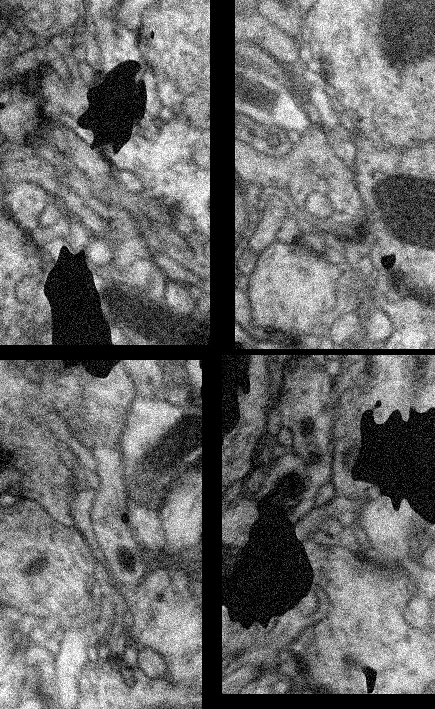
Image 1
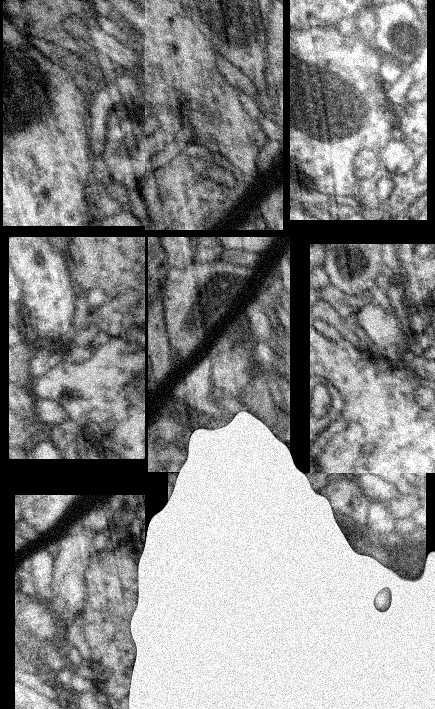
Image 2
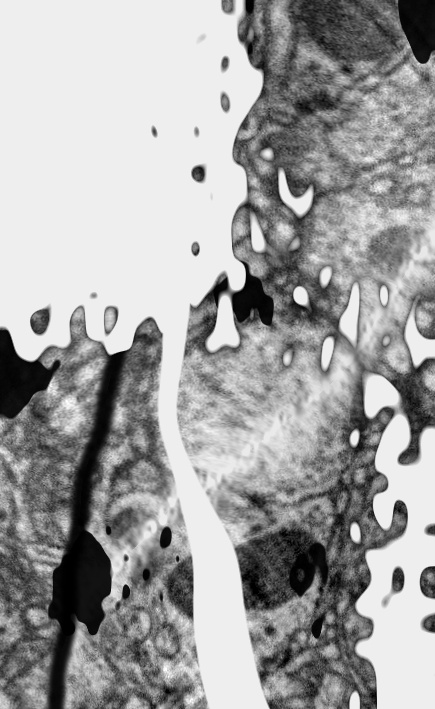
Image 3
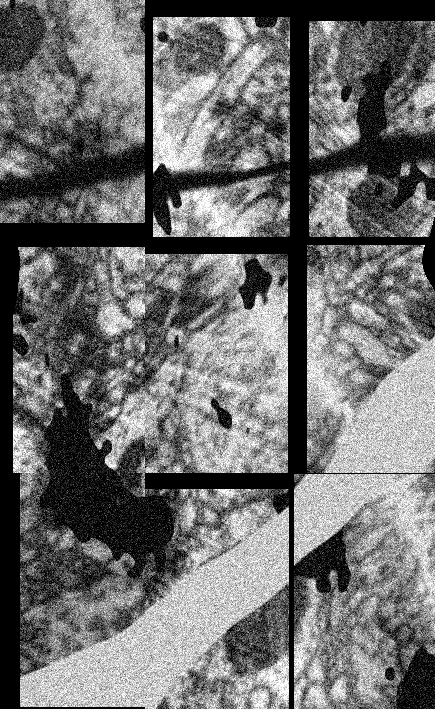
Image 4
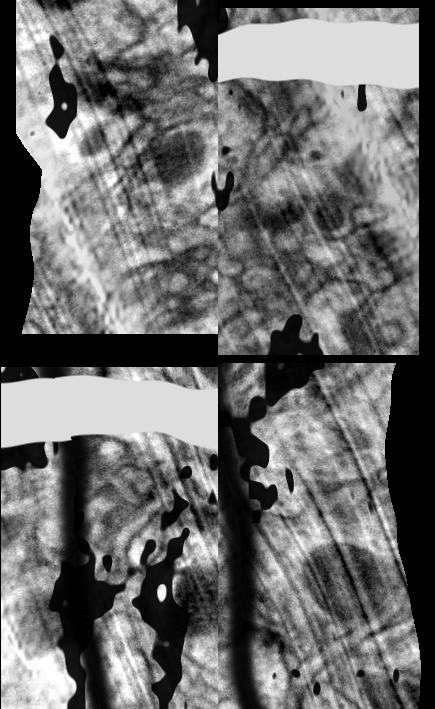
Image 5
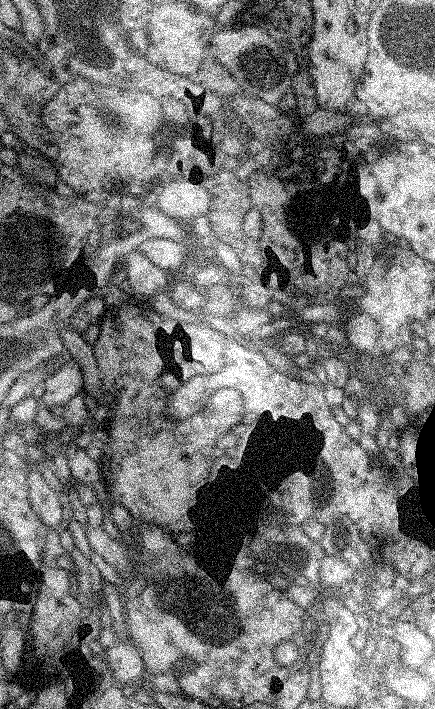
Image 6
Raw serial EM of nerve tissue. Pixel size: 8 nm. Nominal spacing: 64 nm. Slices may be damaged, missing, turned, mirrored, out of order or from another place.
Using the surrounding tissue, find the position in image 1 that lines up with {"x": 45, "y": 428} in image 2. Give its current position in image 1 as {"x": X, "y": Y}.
{"x": 121, "y": 198}

